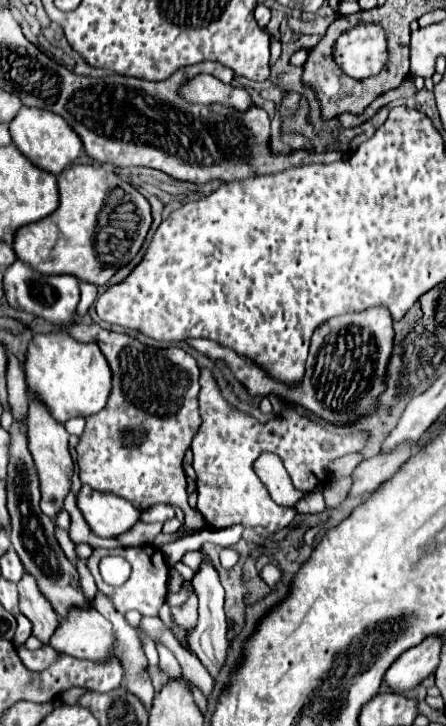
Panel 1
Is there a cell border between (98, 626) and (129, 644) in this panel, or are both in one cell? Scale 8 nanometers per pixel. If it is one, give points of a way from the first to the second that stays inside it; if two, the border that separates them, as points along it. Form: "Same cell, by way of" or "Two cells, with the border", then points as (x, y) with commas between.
Two cells, with the border (93, 608), (96, 608), (96, 611), (99, 611), (108, 621), (112, 622), (114, 637), (116, 638), (115, 650), (119, 654), (119, 661)

